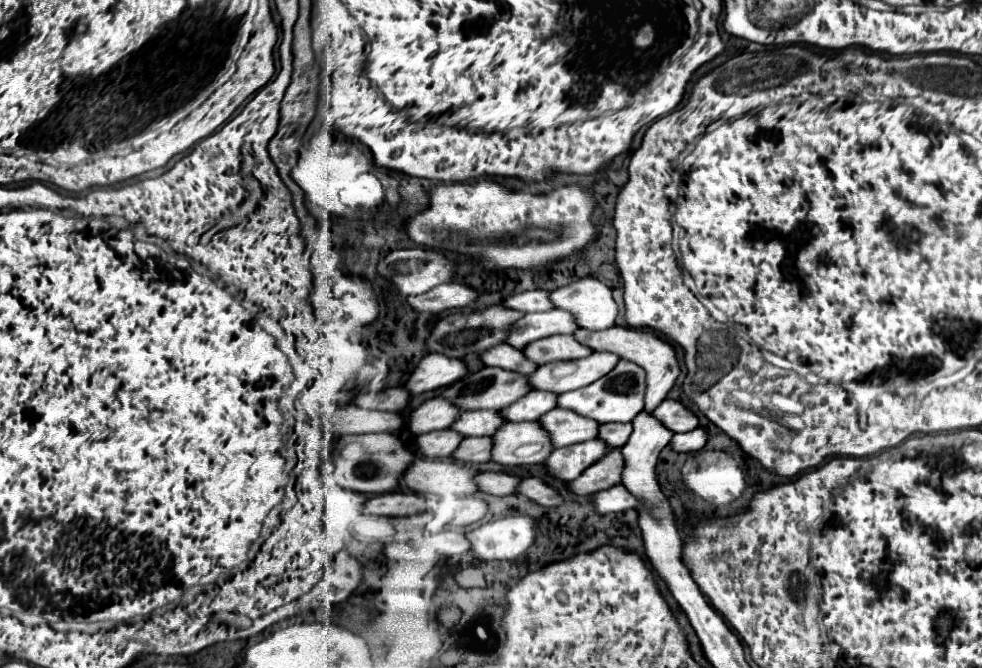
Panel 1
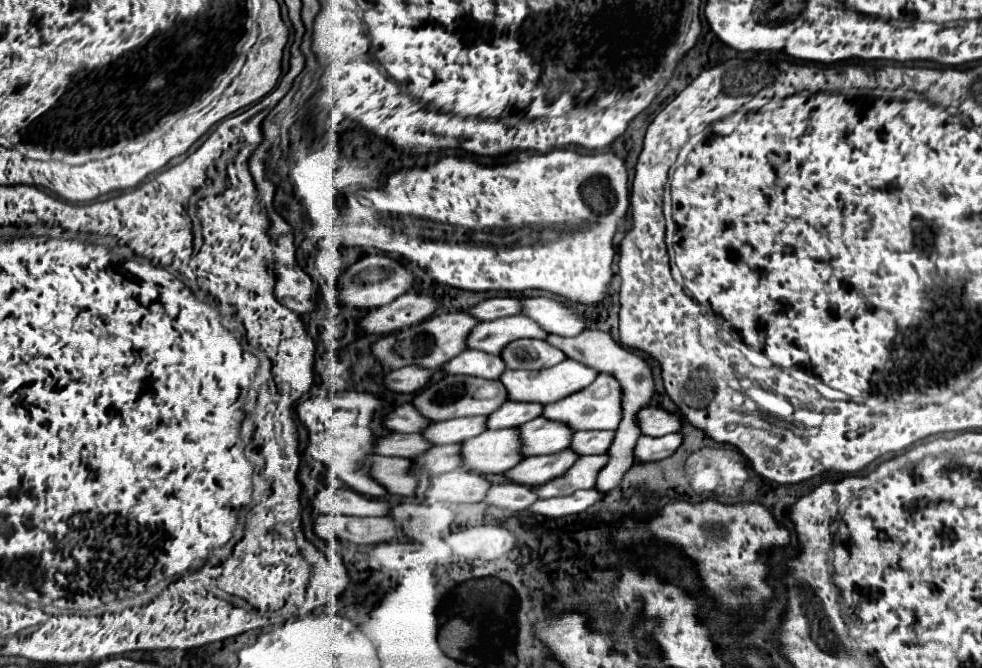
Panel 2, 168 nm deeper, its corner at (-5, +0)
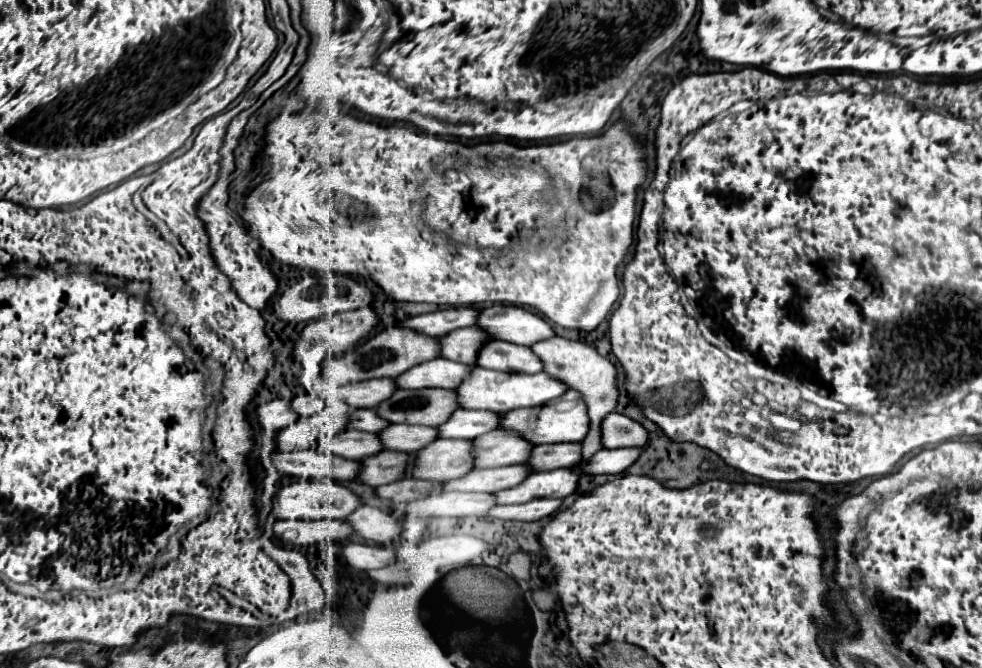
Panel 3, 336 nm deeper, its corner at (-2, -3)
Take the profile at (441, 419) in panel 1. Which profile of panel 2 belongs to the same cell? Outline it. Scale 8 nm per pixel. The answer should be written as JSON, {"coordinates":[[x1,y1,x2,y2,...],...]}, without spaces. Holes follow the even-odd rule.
{"coordinates":[[403,404,399,408,395,408,387,418,385,418,385,426,393,432,403,432,403,434,413,434,413,432,423,432,423,428,427,428,429,424,433,424,431,420,419,416,419,410,413,404]]}

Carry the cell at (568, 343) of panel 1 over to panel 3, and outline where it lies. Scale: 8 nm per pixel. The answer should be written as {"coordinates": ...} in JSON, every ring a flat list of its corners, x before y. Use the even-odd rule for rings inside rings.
{"coordinates":[[488,341,478,351,476,365,484,369,508,371,508,373,538,373,542,371,540,359,530,347,512,345,506,341]]}

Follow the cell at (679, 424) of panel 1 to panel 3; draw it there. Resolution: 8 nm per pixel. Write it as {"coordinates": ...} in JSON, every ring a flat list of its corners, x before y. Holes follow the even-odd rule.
{"coordinates":[[612,413,606,419,602,419,600,437,602,437,604,449,644,447,646,445,646,429,640,423,620,413]]}

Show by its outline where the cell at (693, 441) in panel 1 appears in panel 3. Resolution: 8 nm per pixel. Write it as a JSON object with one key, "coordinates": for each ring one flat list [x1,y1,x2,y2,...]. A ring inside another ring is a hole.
{"coordinates":[[600,449,592,459,582,459,576,467,584,475,620,475,640,455,640,449]]}

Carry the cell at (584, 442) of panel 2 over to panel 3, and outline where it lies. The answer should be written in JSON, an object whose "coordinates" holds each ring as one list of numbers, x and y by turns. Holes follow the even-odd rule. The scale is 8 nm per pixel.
{"coordinates":[[556,443,556,445,536,445,528,459,528,467,536,467,536,471,550,471,560,467,576,465,580,455,580,443]]}

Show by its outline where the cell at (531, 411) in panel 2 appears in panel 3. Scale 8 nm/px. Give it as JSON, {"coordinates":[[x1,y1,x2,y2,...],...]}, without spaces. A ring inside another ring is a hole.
{"coordinates":[[456,409,448,421,444,421,438,431,438,439,474,439,488,431,494,431,500,415,492,411,466,411]]}

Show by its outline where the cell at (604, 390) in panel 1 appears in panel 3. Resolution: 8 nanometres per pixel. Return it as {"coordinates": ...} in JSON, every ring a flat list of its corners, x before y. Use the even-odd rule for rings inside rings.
{"coordinates":[[566,391,560,399,552,399,552,403,544,403,544,407,520,407,520,411,508,411,500,415,498,429,508,429,518,433,522,439,534,445,542,443,568,443,568,441,582,441,588,431,588,415,586,405,578,391]]}

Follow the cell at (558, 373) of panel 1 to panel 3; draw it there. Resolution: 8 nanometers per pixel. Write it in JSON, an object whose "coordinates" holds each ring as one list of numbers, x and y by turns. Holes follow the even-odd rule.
{"coordinates":[[472,367,472,371,464,377,464,383,454,389,458,397,458,407,462,409,486,409,494,413,506,413,518,407,538,407,548,403,550,399,560,397,566,391,566,385,548,377,546,373,536,375,508,375,504,371,490,371,484,367]]}

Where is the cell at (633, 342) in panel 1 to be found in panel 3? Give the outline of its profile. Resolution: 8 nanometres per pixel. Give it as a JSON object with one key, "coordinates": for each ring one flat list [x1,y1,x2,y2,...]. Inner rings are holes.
{"coordinates":[[552,337,552,339,538,341,530,349,544,363,546,375,560,379,568,389,576,389,584,397,584,403,588,407,590,425,588,425,588,435,582,439,582,457,584,459,592,457,596,451,602,449,602,445,600,445,600,421,604,419,604,415,612,413,614,405,616,405,616,397,618,397,616,367,606,357,600,357,594,347,580,343,580,341,564,339,564,337]]}

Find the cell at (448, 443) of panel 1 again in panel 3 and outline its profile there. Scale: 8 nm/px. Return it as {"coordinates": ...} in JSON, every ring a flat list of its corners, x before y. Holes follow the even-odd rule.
{"coordinates":[[342,431,332,437,326,435,326,437,320,437,318,443,314,445,314,451,340,455,352,461,360,461,382,449,384,447,380,443,380,437,376,433,364,433,364,431]]}

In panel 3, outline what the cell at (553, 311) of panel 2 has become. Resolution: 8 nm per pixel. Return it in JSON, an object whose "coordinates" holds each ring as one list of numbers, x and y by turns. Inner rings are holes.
{"coordinates":[[502,303,484,307,480,311,480,319,476,319,476,327,480,327,490,339,500,339,526,347,554,335,552,327,536,313,518,305]]}

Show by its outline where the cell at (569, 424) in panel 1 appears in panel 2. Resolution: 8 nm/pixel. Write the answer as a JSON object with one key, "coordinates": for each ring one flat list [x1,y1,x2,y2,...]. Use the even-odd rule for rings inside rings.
{"coordinates":[[543,416,519,426,523,448,521,452,525,456,537,456,537,454,555,454,563,448,569,448,571,432,569,428,563,428,563,424,555,424,555,420,543,420]]}

